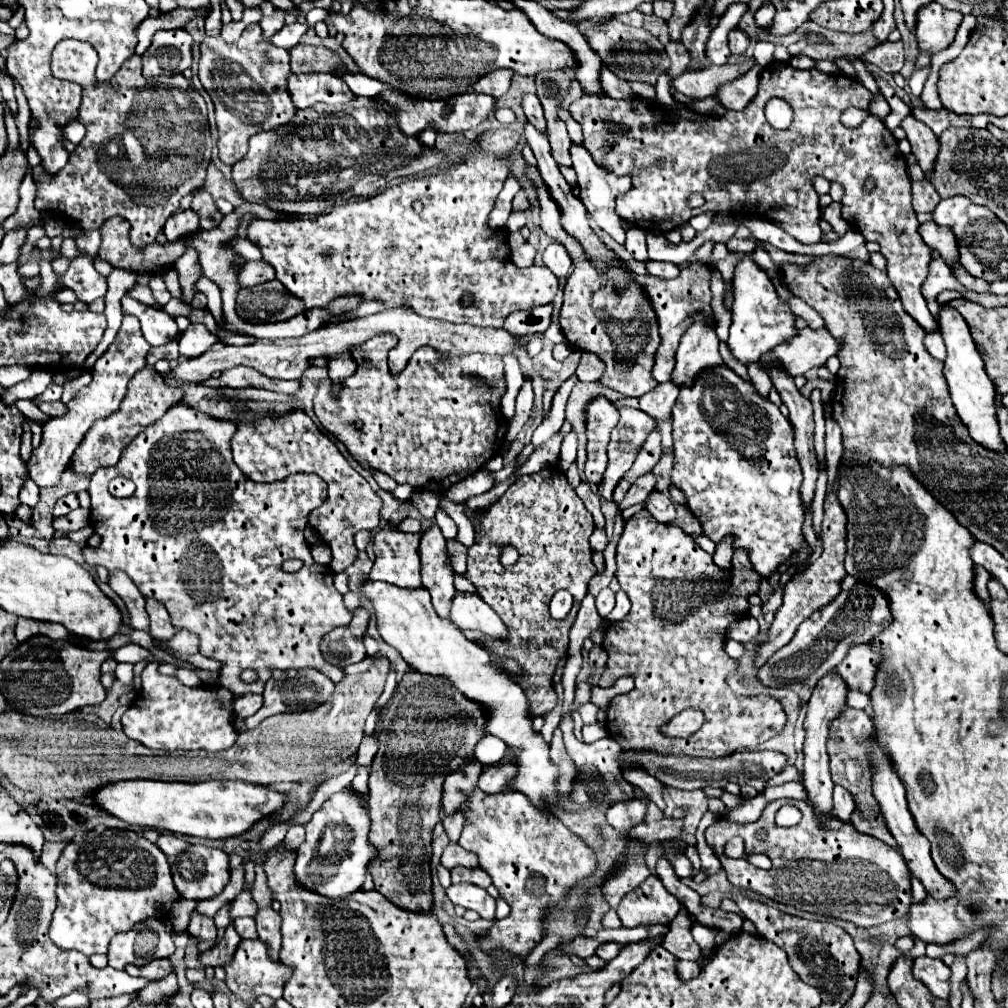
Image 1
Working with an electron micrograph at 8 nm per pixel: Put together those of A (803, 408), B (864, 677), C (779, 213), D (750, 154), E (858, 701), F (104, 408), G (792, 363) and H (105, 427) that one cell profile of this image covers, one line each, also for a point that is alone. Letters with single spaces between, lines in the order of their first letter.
A
B
C D
E
F
G
H

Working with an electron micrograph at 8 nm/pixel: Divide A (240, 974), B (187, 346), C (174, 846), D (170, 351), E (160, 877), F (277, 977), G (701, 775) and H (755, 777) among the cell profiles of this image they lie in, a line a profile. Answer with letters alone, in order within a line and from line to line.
A F
B
C
D
E
G H

